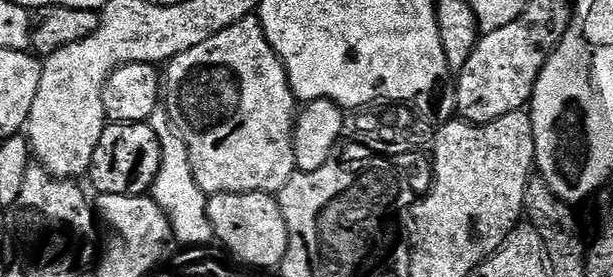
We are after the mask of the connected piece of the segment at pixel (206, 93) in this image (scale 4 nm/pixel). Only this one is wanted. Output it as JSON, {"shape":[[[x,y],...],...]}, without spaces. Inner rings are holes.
{"shape":[[[260,17],[239,20],[231,28],[223,28],[223,32],[215,32],[211,40],[203,40],[203,44],[195,44],[195,48],[169,59],[163,70],[163,106],[169,111],[177,135],[187,144],[195,184],[207,196],[280,192],[297,170],[293,124],[299,103],[293,96],[285,65],[263,32]]]}

